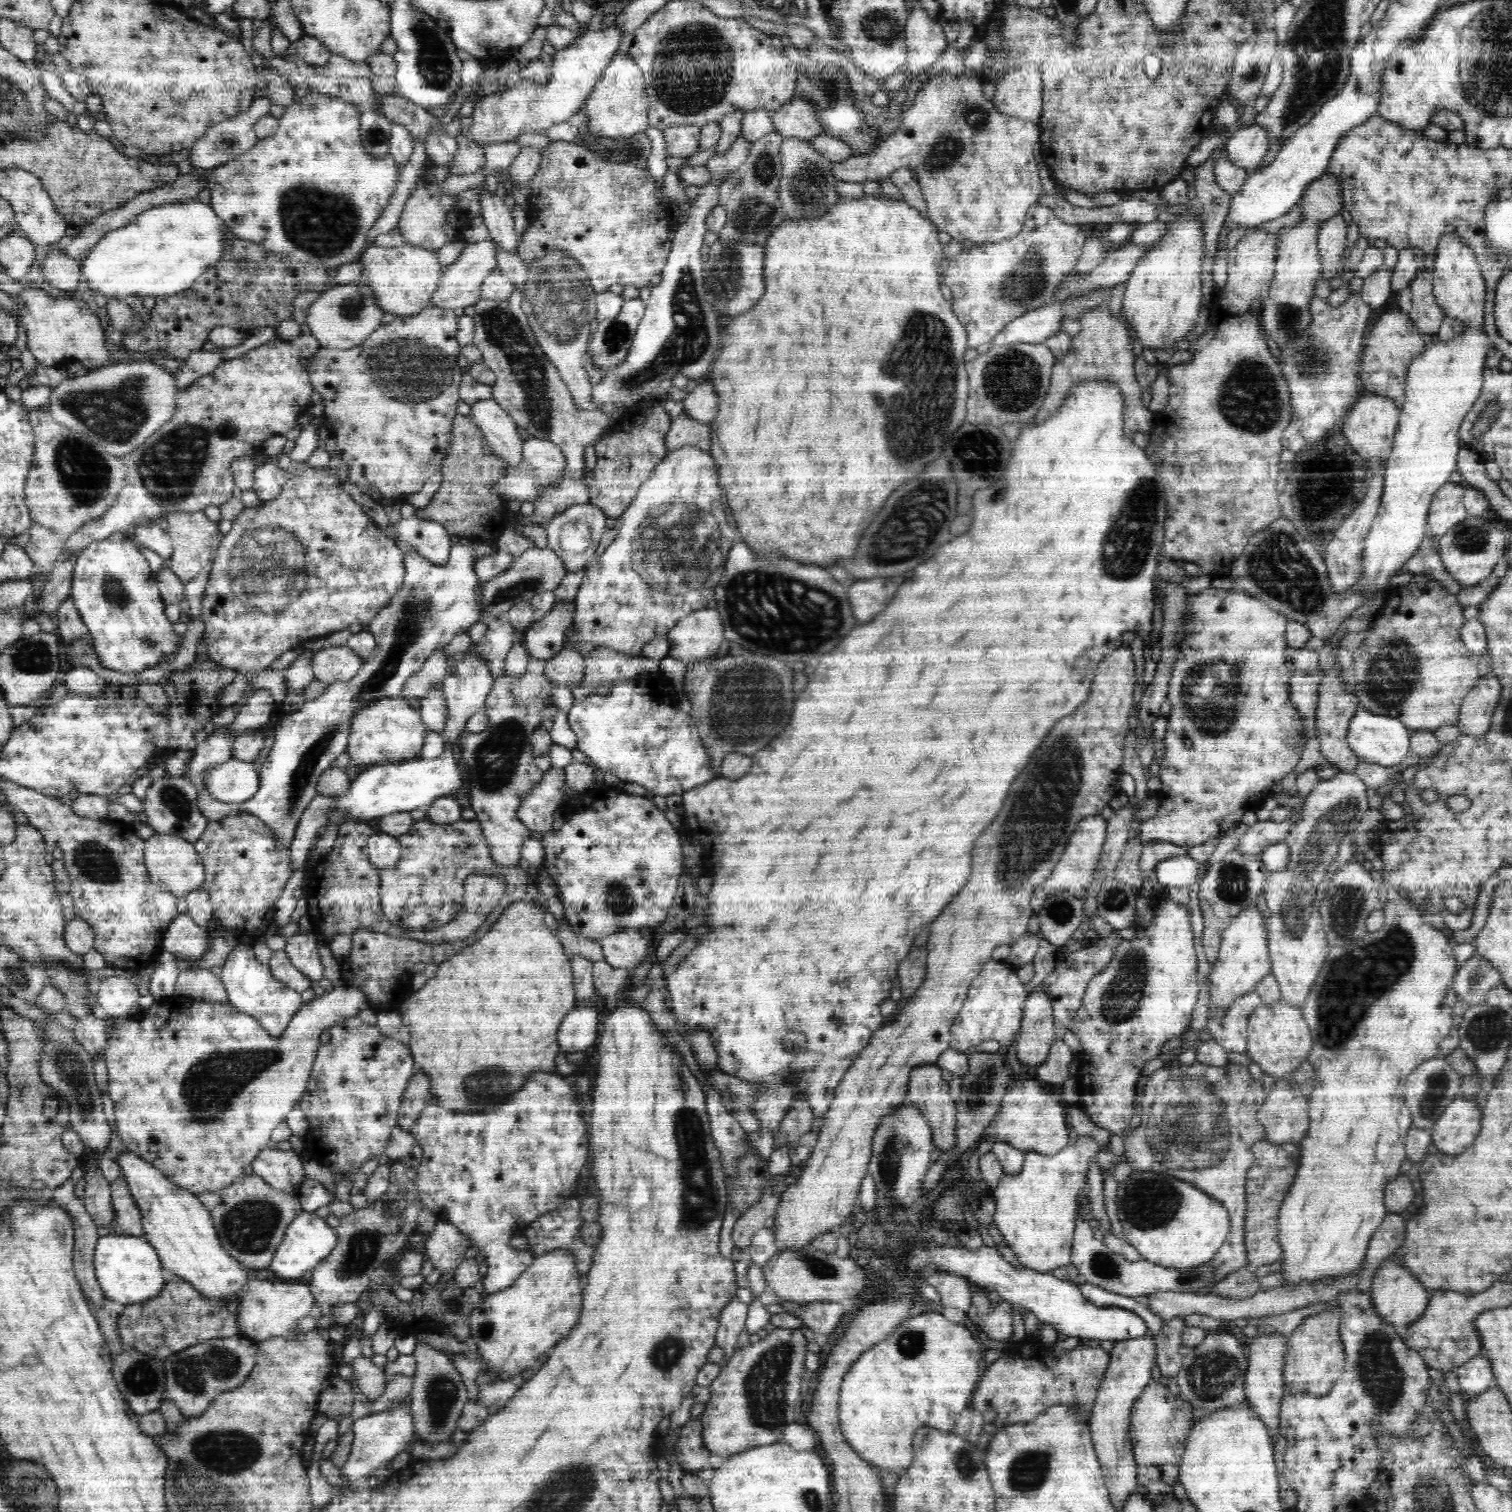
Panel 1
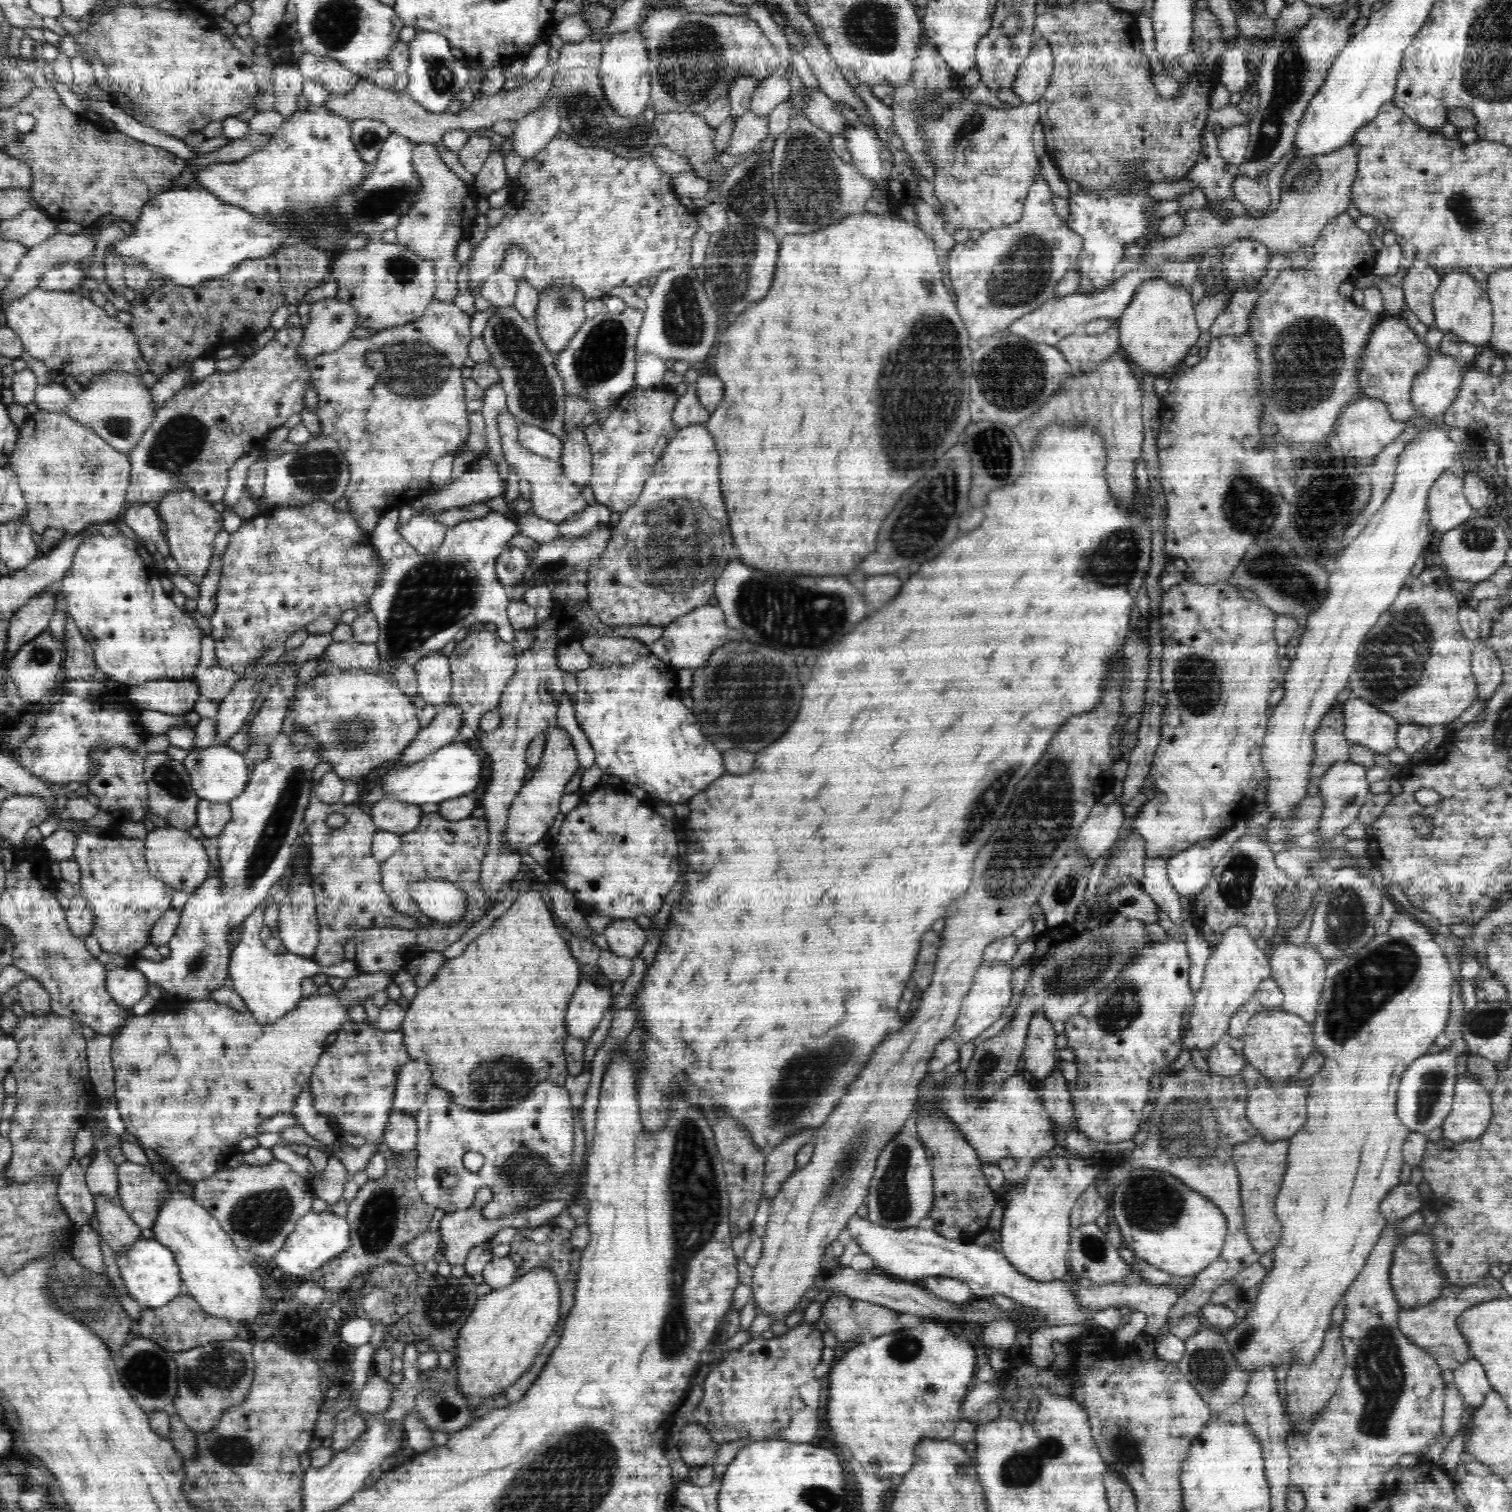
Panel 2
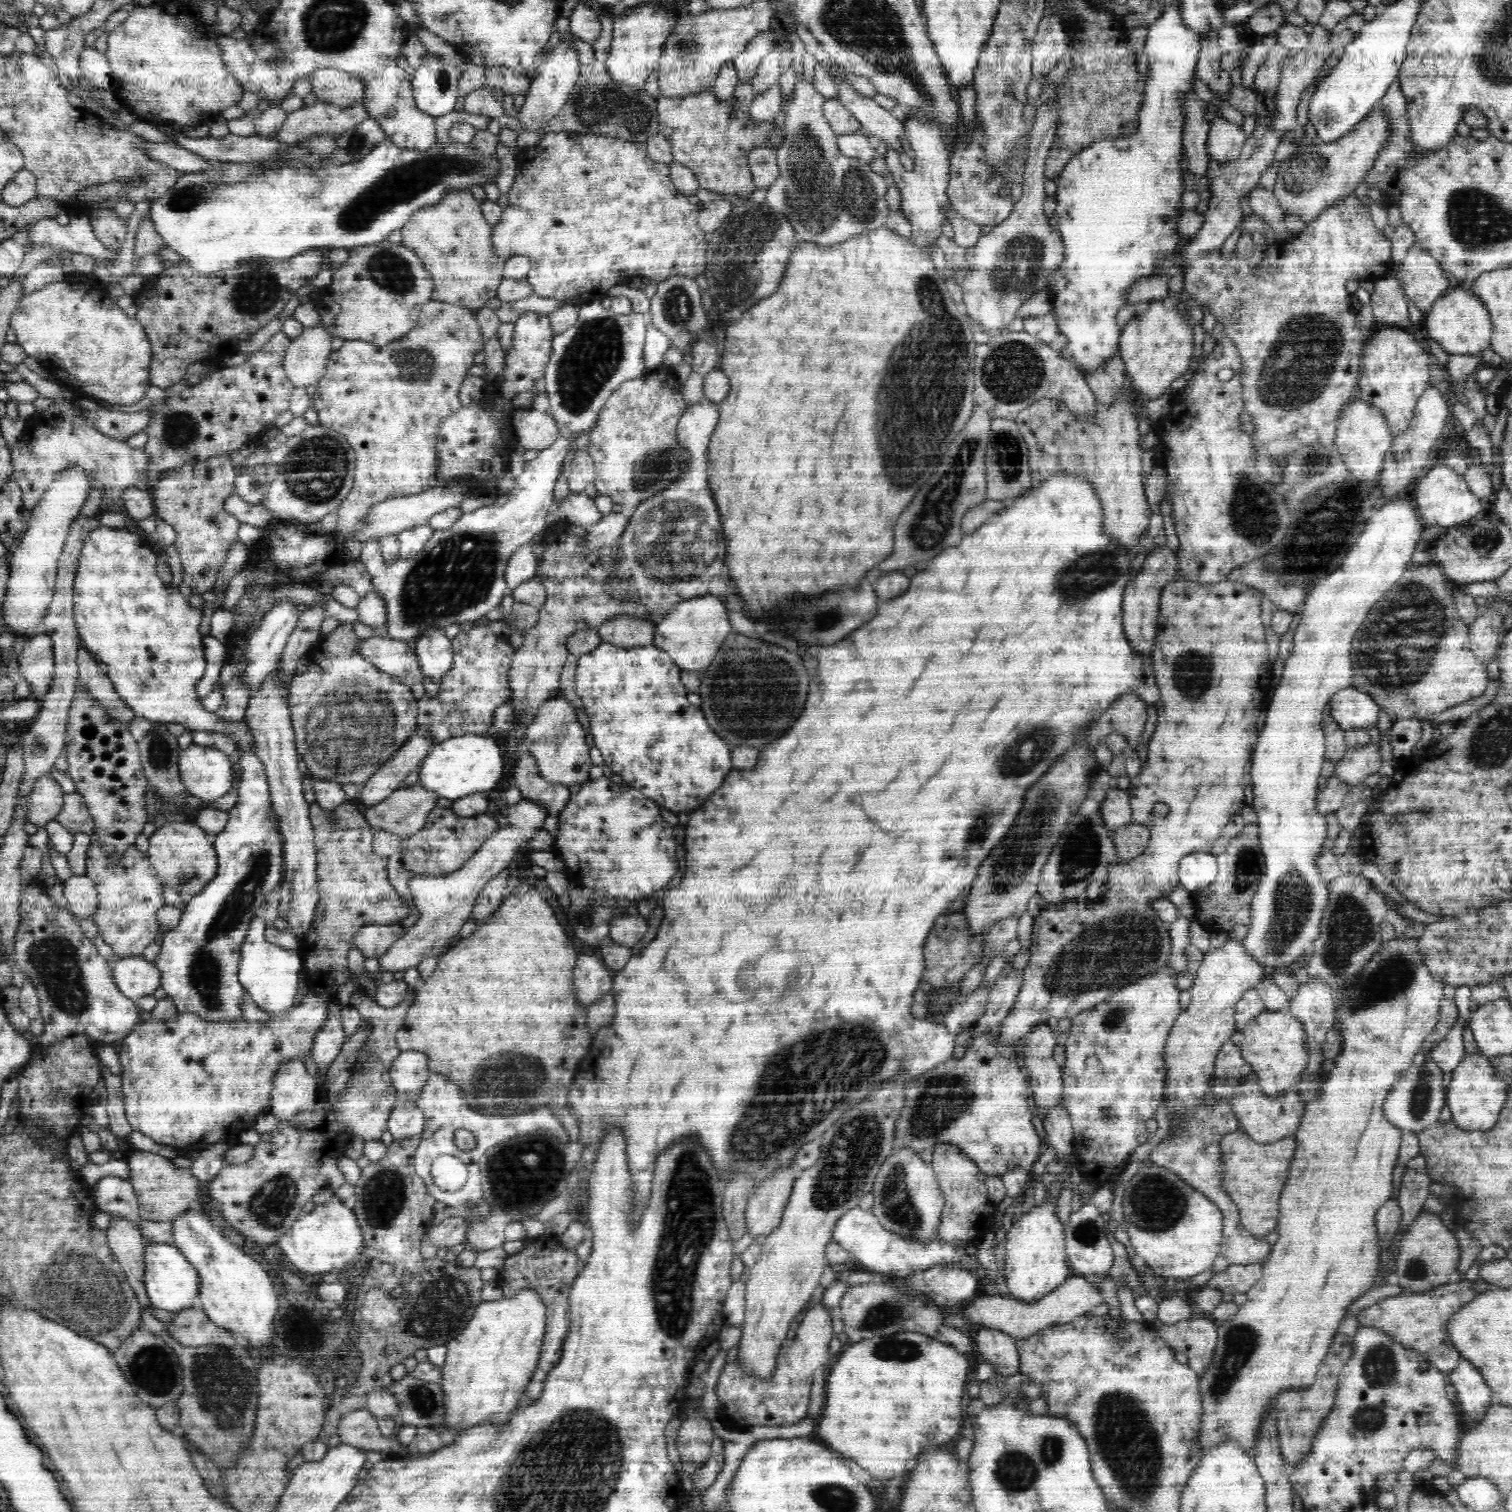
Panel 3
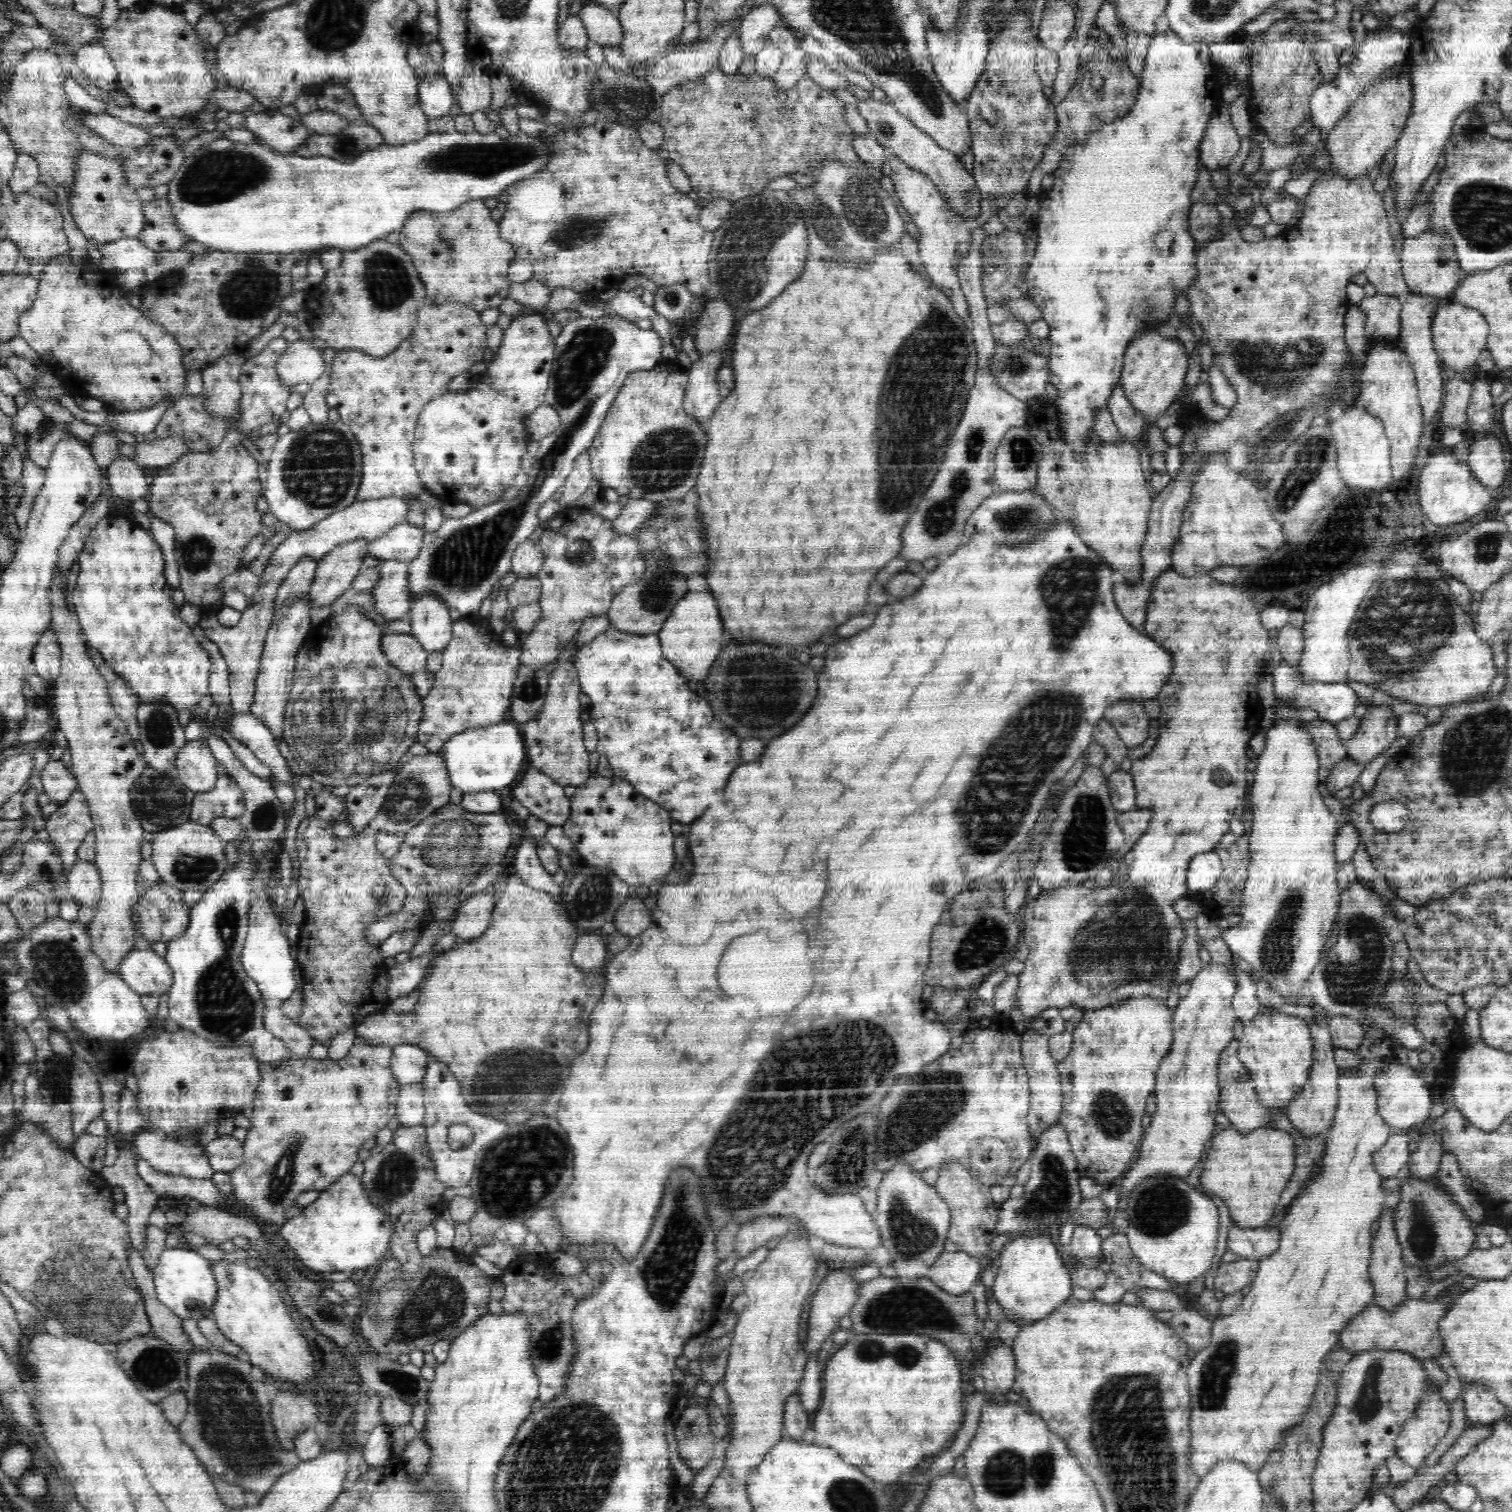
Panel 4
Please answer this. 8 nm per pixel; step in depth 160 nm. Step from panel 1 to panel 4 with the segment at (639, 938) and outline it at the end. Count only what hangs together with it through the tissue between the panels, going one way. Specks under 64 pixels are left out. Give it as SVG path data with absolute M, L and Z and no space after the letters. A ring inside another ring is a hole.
M628 898L621 904L620 910L616 912L611 928L615 928L626 936L636 937L644 932L644 928L648 928L650 924L650 910L646 904L642 902L642 898Z

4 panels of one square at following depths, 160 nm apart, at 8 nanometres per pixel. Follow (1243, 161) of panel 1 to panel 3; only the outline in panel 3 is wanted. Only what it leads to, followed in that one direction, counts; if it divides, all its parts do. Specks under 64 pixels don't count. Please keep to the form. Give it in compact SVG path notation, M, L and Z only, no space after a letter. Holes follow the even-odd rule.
M1215 111L1215 119L1210 123L1208 143L1205 150L1209 158L1216 163L1231 163L1236 160L1243 149L1246 134L1241 127L1232 125L1231 121L1222 119Z

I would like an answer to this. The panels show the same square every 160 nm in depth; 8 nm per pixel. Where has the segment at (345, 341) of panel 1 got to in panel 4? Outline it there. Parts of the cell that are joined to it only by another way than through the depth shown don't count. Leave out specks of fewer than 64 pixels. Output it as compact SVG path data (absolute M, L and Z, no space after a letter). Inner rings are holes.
M302 338L291 342L287 345L286 350L276 360L276 373L278 378L287 388L294 388L298 384L307 383L312 385L315 381L324 374L326 362L319 348L312 346L312 341Z

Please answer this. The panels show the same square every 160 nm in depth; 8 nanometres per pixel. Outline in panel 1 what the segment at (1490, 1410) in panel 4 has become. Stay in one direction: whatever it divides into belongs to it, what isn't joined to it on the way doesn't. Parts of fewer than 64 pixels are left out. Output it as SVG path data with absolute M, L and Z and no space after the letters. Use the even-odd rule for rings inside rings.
M1483 1353L1467 1360L1455 1372L1461 1386L1461 1392L1467 1398L1482 1394L1495 1384L1492 1363Z

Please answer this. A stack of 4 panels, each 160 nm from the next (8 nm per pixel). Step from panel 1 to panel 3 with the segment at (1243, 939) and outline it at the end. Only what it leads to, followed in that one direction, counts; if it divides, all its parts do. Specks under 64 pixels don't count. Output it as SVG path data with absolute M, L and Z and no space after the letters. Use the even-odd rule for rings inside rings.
M1226 942L1222 947L1211 949L1204 954L1203 960L1195 965L1196 975L1192 986L1190 1006L1184 1009L1176 1019L1164 1048L1164 1062L1168 1066L1168 1110L1192 1110L1202 1102L1202 1092L1210 1088L1210 1076L1214 1070L1219 1050L1230 1041L1230 1036L1237 1031L1235 1027L1235 1006L1246 990L1255 988L1268 976L1265 968L1249 958L1241 946Z

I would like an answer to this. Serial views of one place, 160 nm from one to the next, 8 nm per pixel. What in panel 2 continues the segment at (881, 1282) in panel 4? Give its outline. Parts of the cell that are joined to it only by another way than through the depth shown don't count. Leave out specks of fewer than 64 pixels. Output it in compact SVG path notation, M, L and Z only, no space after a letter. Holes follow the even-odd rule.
M846 1293L844 1296L832 1295L826 1300L820 1318L841 1343L866 1332L877 1337L887 1335L898 1328L896 1311L886 1310L884 1306L850 1297Z

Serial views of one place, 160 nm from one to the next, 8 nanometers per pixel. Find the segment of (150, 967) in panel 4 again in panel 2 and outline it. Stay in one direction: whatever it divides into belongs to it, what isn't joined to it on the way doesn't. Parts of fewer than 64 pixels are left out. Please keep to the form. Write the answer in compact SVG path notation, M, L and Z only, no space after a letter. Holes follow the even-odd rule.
M139 962L107 972L107 992L124 1009L131 1008L148 991L153 990L149 980L139 972Z

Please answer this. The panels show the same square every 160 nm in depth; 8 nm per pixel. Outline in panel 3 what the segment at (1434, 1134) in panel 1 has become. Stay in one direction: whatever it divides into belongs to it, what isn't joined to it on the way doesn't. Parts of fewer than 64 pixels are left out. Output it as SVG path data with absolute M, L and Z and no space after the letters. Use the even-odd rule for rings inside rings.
M1476 1054L1472 1058L1462 1059L1464 1062L1460 1061L1448 1084L1447 1104L1452 1111L1451 1120L1462 1130L1491 1130L1498 1122L1498 1114L1507 1104L1506 1084L1496 1075L1496 1070L1492 1069L1486 1058Z

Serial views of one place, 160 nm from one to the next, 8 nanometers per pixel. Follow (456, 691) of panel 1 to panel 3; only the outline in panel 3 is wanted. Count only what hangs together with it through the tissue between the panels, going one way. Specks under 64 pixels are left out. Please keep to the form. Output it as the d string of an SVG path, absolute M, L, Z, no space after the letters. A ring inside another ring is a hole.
M417 730L413 733L412 737L363 783L363 788L355 801L357 806L365 810L400 788L406 776L421 766L433 747L429 739L424 731Z

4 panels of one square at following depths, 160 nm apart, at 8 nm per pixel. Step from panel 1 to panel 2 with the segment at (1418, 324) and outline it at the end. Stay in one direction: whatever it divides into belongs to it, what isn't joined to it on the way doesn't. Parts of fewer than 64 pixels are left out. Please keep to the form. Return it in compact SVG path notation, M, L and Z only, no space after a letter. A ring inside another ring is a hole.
M1414 260L1408 264L1402 282L1406 308L1412 310L1418 320L1427 327L1434 328L1433 296L1442 282L1442 272L1432 268L1424 260Z

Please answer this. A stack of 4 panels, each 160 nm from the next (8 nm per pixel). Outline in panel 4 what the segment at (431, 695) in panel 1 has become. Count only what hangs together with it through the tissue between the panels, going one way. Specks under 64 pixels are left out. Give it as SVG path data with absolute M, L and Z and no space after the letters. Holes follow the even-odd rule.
M421 595L411 605L412 632L422 648L429 654L443 654L452 637L449 608L432 595Z

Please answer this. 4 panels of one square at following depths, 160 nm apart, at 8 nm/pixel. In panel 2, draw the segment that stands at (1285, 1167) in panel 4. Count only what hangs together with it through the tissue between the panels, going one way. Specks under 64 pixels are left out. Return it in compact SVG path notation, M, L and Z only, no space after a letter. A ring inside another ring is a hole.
M1259 1134L1253 1140L1241 1142L1232 1148L1232 1162L1236 1165L1237 1180L1240 1183L1241 1207L1245 1231L1251 1244L1260 1254L1274 1250L1280 1242L1281 1224L1275 1214L1275 1203L1288 1164L1290 1140L1267 1142Z

